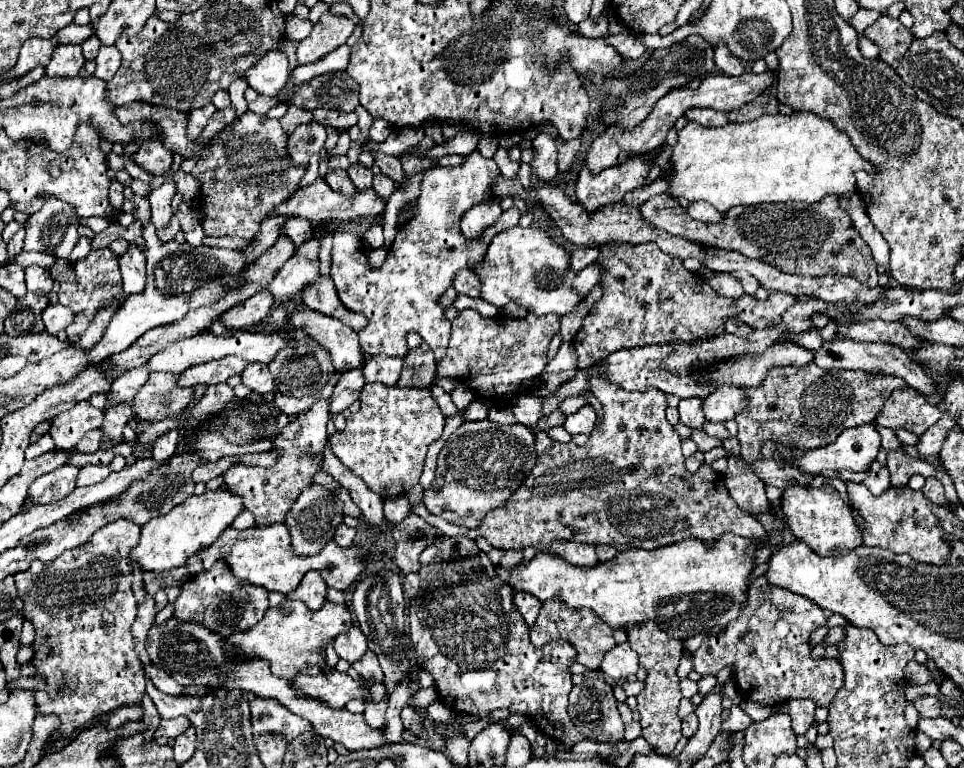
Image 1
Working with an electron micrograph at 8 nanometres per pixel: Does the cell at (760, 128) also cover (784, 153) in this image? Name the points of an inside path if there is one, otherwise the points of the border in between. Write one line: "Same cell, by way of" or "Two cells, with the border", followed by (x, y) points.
Same cell, by way of (785, 149)

